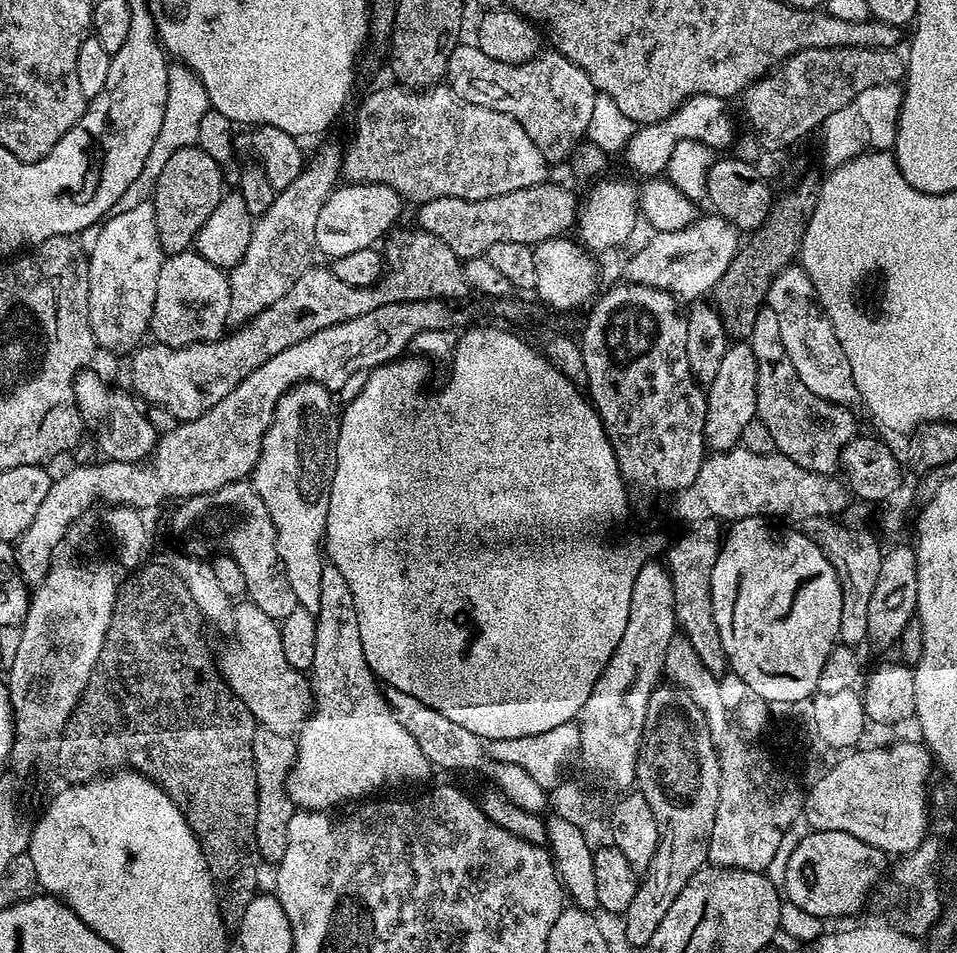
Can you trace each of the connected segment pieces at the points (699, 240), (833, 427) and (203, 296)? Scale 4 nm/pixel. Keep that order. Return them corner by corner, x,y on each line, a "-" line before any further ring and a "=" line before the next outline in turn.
701,215
695,223
684,229
650,235
652,237
633,254
632,261
625,266
624,272
628,275
625,277
634,284
663,288
680,302
696,302
707,297
725,274
738,249
736,225
721,216
707,215
=
756,392
756,401
760,405
757,405
755,415
769,430
775,451
781,452
807,472
815,472
817,476
826,476
839,469
841,450
857,435
856,420
848,408
816,396
812,402
813,410
787,406
764,408
762,403
767,401
767,397
762,392
=
195,250
169,255
163,261
158,274
157,294
152,307
150,332
159,343
172,348
185,348
201,339
200,315
208,308
211,300
227,301
228,278
221,269
202,258

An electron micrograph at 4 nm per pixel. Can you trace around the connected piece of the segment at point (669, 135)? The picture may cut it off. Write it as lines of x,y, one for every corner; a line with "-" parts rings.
691,96
665,120
637,127
624,145
622,157
634,171
641,172
641,177
659,177
670,162
674,148
683,139
697,140
711,150
730,145
734,138
734,124
728,120
725,104
725,99
719,96

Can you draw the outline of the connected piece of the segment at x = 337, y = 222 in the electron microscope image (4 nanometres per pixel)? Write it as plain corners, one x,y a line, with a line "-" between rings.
348,184
333,188
322,210
318,210
315,247
321,248
328,258
354,254
373,247
377,243
375,240
382,240
393,227
391,224
400,212
400,204
402,197
390,184

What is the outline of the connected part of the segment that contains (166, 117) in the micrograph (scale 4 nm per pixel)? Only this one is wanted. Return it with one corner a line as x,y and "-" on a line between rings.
172,66
168,69
168,89
166,90
166,114
162,114
162,130
158,130
158,138
150,146
150,152
144,162
144,169
138,174
132,185
118,198
116,212
133,210
139,203
147,201
152,195
156,179
162,172
170,156
197,143
198,126
202,116
210,109
208,95
199,78
191,70
183,66

